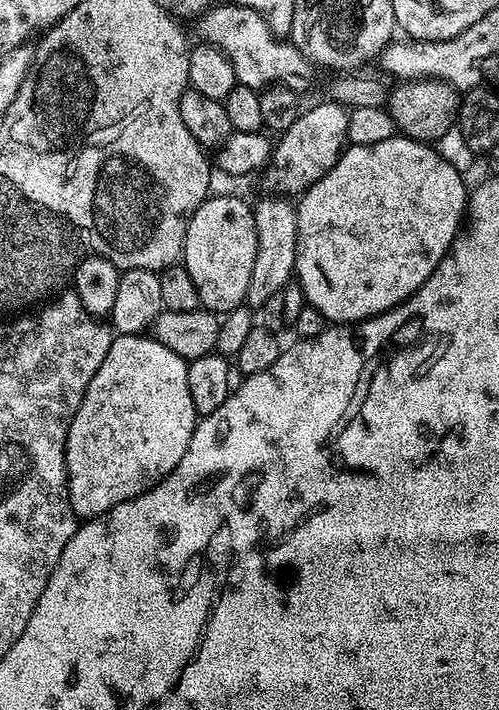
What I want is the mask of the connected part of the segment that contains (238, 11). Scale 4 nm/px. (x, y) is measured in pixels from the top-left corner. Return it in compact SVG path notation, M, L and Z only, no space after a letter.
M236 2L224 4L221 8L212 6L199 17L198 22L199 39L220 48L222 54L232 59L239 83L257 90L263 90L269 84L284 84L290 89L300 90L312 76L310 61L292 43L275 36L270 26L266 26L266 22L254 14L254 10L241 8Z

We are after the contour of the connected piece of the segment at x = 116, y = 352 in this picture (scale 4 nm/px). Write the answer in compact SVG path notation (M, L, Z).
M117 335L113 339L102 366L98 366L98 374L88 383L82 406L78 406L70 422L64 443L68 497L74 514L81 521L92 520L122 502L141 496L182 462L182 454L186 454L198 423L194 402L190 402L190 386L186 386L187 373L188 361L162 346L162 342L153 340L151 335Z

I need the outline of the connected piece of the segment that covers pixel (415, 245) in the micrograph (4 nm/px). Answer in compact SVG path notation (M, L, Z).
M403 134L394 135L386 142L374 142L374 146L353 144L345 147L336 165L322 178L315 180L309 188L304 189L299 197L300 204L295 205L298 218L298 250L294 276L301 290L304 291L305 301L313 304L324 316L325 321L355 324L368 319L369 316L389 312L391 308L398 307L404 300L409 300L420 289L422 282L426 282L426 278L434 274L438 262L442 262L442 258L448 255L448 249L451 248L457 232L465 223L470 188L469 185L464 185L464 180L462 173L454 170L454 166L450 166L446 158L439 156L435 147L418 140L410 140Z

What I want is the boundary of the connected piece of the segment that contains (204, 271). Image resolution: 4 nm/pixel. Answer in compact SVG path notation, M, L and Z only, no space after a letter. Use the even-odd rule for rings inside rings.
M209 195L190 218L182 253L183 266L198 290L200 307L217 314L241 307L248 298L254 254L258 254L258 230L253 205L236 196Z

